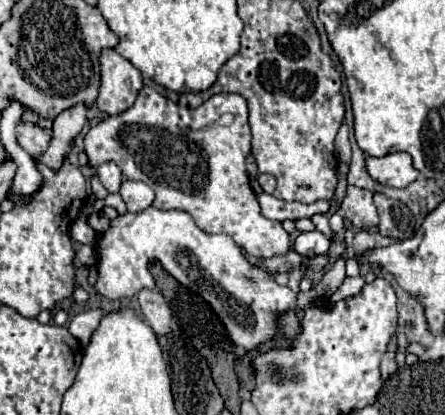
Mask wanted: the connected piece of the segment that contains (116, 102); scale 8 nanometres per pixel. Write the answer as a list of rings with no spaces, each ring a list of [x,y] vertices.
[[[104,48],[100,54],[100,88],[96,104],[108,114],[120,114],[128,110],[136,94],[142,90],[142,74],[114,48]]]

